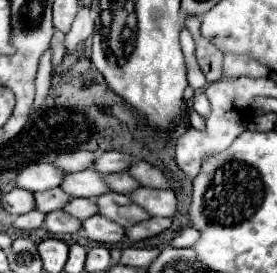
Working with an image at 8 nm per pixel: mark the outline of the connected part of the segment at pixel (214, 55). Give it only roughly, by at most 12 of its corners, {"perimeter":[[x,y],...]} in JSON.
{"perimeter":[[199,19],[185,25],[197,41],[197,61],[209,83],[223,77],[223,53],[199,33]]}

